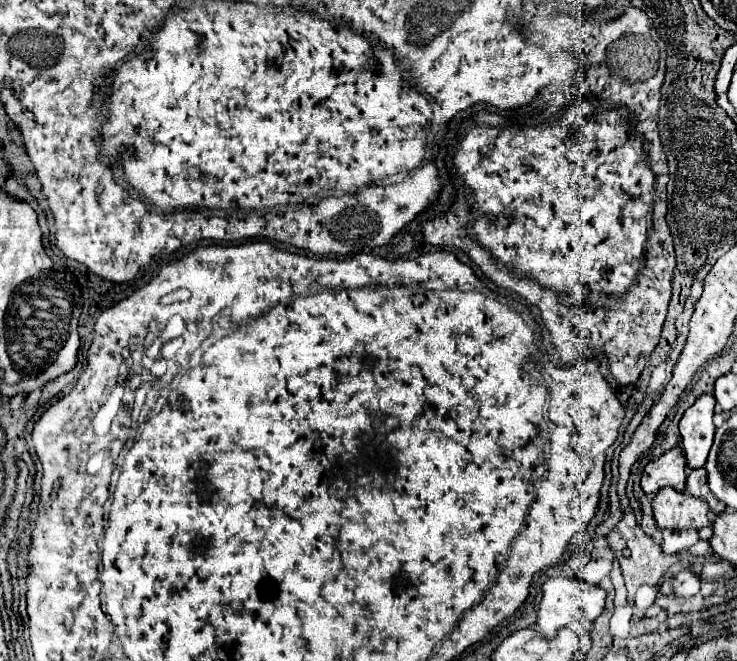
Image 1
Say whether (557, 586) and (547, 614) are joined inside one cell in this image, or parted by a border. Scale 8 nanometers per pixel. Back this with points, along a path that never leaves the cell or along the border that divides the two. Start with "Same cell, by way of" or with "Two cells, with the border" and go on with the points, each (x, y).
Same cell, by way of (552, 600)

